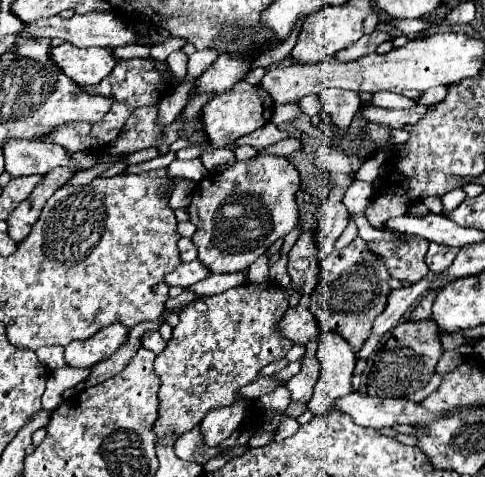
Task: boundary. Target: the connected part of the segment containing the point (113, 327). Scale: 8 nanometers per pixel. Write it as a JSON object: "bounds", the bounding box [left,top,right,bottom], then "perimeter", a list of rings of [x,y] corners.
{"bounds":[64,324,128,368],"perimeter":[[[110,324],[108,328],[96,332],[92,340],[84,340],[84,342],[74,340],[64,348],[66,364],[76,368],[90,368],[98,364],[100,360],[112,356],[120,348],[120,344],[126,342],[126,334],[128,328],[124,328],[124,324]]]}

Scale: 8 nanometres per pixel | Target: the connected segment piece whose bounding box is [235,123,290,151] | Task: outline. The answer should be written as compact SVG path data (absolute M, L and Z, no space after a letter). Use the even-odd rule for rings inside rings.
M268 123L251 134L238 138L235 143L237 147L251 145L258 151L262 151L267 146L289 137L290 135L287 132L281 131L272 123Z

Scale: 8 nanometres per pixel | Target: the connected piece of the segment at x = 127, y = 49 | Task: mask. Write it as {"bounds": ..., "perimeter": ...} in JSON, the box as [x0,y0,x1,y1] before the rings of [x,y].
{"bounds":[112,44,150,58],"perimeter":[[[126,44],[124,48],[114,48],[112,54],[116,54],[116,58],[148,58],[150,48],[148,46],[138,46],[138,44]]]}

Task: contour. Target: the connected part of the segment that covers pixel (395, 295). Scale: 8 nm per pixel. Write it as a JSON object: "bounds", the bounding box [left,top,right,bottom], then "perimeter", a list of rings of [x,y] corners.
{"bounds":[370,272,434,336],"perimeter":[[[430,272],[424,280],[412,284],[412,286],[408,286],[408,288],[392,290],[390,296],[388,296],[388,304],[386,304],[384,312],[382,312],[380,316],[376,316],[370,334],[372,334],[372,336],[374,336],[374,334],[386,334],[388,330],[392,330],[392,328],[400,322],[402,314],[430,288],[430,282],[432,282],[432,280],[434,280],[434,274]]]}

